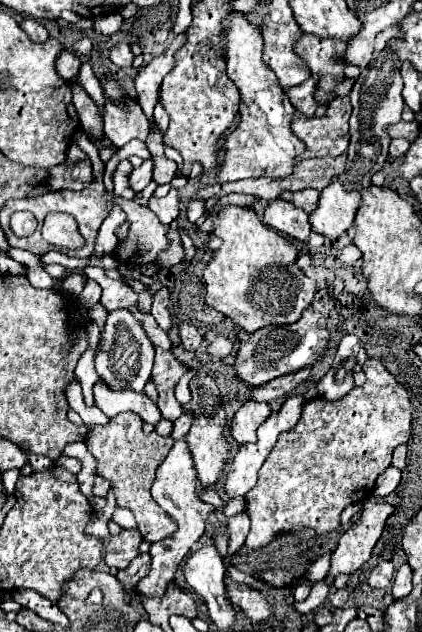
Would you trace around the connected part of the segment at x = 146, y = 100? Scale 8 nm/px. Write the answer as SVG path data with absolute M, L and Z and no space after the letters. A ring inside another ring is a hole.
M177 35L173 41L171 41L171 47L155 57L145 69L139 71L139 75L135 77L135 89L138 94L137 101L141 105L146 117L150 123L154 122L154 107L158 102L159 90L161 87L161 81L165 77L167 71L173 69L173 53L181 47L185 35Z

